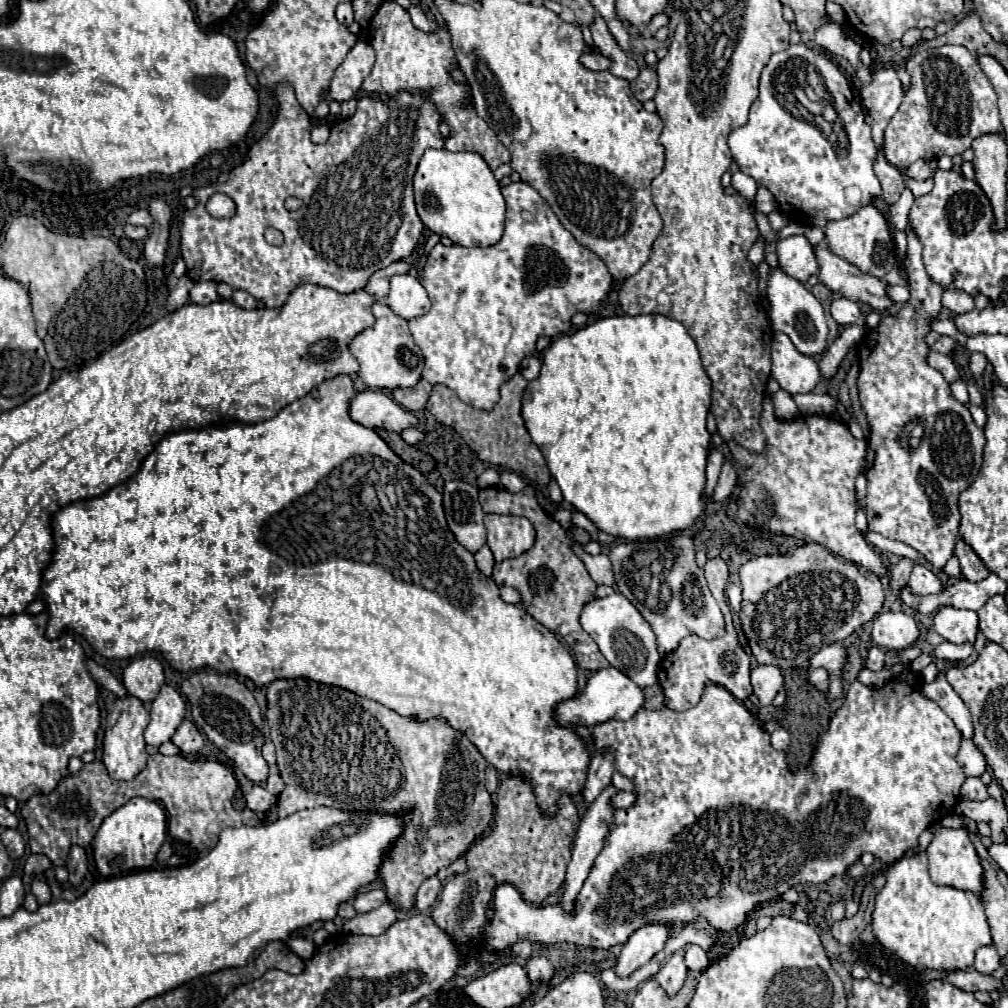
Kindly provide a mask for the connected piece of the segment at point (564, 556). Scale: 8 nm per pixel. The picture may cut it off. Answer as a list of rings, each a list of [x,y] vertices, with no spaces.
[[[525,486],[521,492],[511,494],[507,490],[501,488],[483,488],[479,490],[479,502],[483,506],[483,512],[493,512],[493,514],[511,514],[511,516],[525,516],[535,532],[537,532],[537,540],[533,544],[533,548],[529,552],[523,554],[523,558],[513,558],[513,560],[505,560],[495,564],[493,568],[493,580],[499,586],[513,586],[519,590],[521,600],[525,610],[543,626],[547,626],[551,632],[563,636],[563,640],[567,642],[567,646],[573,650],[577,664],[585,670],[601,670],[607,668],[609,662],[605,660],[605,656],[599,652],[597,644],[593,642],[593,638],[581,628],[579,624],[579,614],[583,610],[583,606],[593,600],[593,592],[597,588],[597,584],[591,580],[585,564],[577,558],[577,554],[573,552],[573,544],[585,546],[591,542],[591,536],[583,530],[573,526],[571,532],[563,530],[553,518],[549,518],[535,496],[533,486]]]

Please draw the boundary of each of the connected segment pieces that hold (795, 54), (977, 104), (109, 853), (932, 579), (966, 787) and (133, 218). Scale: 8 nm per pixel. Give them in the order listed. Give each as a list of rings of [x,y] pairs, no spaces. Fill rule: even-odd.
[[[791,44],[787,50],[781,50],[781,52],[775,52],[769,62],[765,64],[763,72],[761,72],[761,80],[759,80],[759,98],[751,104],[751,112],[749,112],[749,120],[745,126],[741,128],[735,128],[729,138],[727,138],[727,144],[729,144],[729,150],[733,154],[733,160],[737,162],[739,170],[747,176],[751,176],[757,186],[763,186],[767,188],[777,204],[779,204],[779,210],[783,214],[787,214],[787,218],[791,222],[797,222],[797,224],[803,224],[803,226],[819,226],[819,228],[825,228],[827,222],[833,222],[833,220],[843,220],[843,218],[849,218],[853,216],[861,206],[867,206],[873,202],[875,196],[881,196],[881,184],[873,172],[873,162],[875,162],[875,156],[877,156],[877,150],[875,150],[875,144],[873,144],[873,138],[871,138],[871,126],[865,122],[865,114],[861,110],[861,104],[857,100],[853,100],[853,92],[843,76],[843,72],[827,58],[823,56],[821,52],[817,50],[809,50],[805,44]]]
[[[941,46],[933,50],[921,50],[907,60],[905,68],[911,74],[911,90],[903,98],[899,110],[889,120],[889,126],[885,130],[885,158],[889,160],[889,164],[897,166],[899,170],[905,170],[919,158],[931,162],[941,156],[963,154],[967,148],[971,148],[975,138],[985,134],[1003,134],[1003,124],[997,108],[997,94],[987,76],[983,74],[977,58],[971,56],[967,48]]]
[[[133,798],[125,806],[117,808],[107,816],[93,840],[93,858],[103,876],[121,876],[131,870],[151,868],[157,850],[167,836],[167,816],[165,810],[147,798]]]
[[[915,564],[913,572],[911,572],[911,578],[909,578],[909,588],[917,594],[935,594],[943,586],[941,586],[939,578],[929,568],[925,568],[921,564]]]
[[[967,778],[961,786],[961,796],[971,798],[971,800],[985,800],[989,794],[987,794],[987,786],[981,782],[981,778]]]
[[[139,210],[139,212],[133,212],[129,218],[127,218],[129,224],[135,224],[135,226],[145,226],[147,230],[153,228],[153,218],[147,210]]]

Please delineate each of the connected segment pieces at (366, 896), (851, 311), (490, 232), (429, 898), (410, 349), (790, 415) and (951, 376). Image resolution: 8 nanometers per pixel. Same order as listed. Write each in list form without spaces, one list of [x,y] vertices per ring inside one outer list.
[[[367,890],[367,892],[361,892],[359,896],[355,896],[353,906],[357,912],[371,912],[385,902],[387,902],[387,898],[385,898],[383,890]]]
[[[835,298],[831,302],[831,316],[837,324],[841,326],[847,326],[847,324],[853,324],[859,320],[861,316],[861,310],[859,310],[859,304],[855,300],[849,300],[849,298]]]
[[[427,150],[413,176],[415,204],[421,222],[459,246],[493,246],[503,236],[505,200],[499,182],[477,152]]]
[[[437,876],[425,880],[419,888],[419,912],[427,912],[435,904],[439,892],[441,892],[441,880]]]
[[[383,302],[373,304],[373,314],[375,314],[375,326],[361,332],[349,346],[351,354],[359,360],[359,366],[361,366],[357,376],[373,390],[377,390],[377,388],[389,388],[389,390],[413,388],[421,380],[423,354],[411,336],[407,320],[397,316]]]
[[[779,390],[775,396],[773,396],[773,406],[775,406],[775,414],[779,414],[779,420],[793,420],[799,416],[799,408],[797,404],[793,402],[793,398]]]
[[[933,350],[933,352],[927,354],[925,362],[927,362],[931,368],[939,370],[939,372],[945,376],[947,382],[953,382],[953,380],[959,380],[959,378],[961,378],[961,374],[957,372],[957,368],[953,368],[953,360],[949,360],[949,356],[945,356],[945,354],[939,354],[939,352]]]

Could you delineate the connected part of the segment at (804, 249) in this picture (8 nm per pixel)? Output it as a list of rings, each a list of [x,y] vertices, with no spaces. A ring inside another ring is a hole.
[[[789,236],[779,240],[777,256],[783,272],[799,282],[807,282],[809,276],[819,272],[813,246],[805,236]]]

